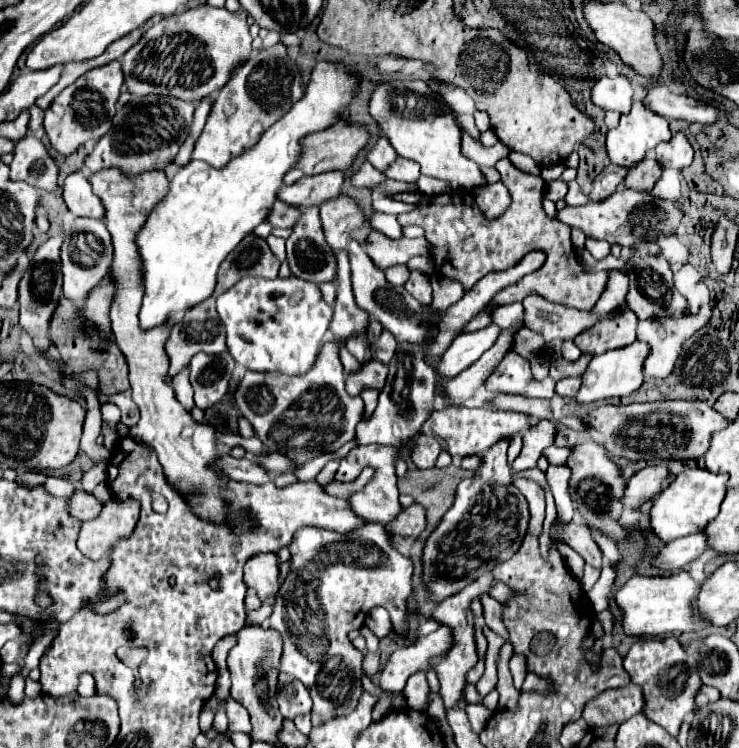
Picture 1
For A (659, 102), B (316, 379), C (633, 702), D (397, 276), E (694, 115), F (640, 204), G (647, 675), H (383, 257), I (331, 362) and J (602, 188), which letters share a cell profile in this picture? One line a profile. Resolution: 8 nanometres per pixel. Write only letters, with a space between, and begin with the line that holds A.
A E
B I
C
D
F
G
H
J

